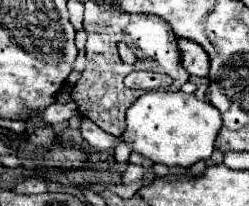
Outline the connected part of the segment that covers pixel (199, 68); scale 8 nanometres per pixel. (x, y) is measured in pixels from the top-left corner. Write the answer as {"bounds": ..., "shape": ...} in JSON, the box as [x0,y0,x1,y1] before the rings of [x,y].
{"bounds":[178,39,208,77],"shape":[[[178,39],[178,49],[182,55],[182,65],[190,75],[198,75],[198,77],[206,77],[208,75],[208,53],[194,41],[188,39]]]}

